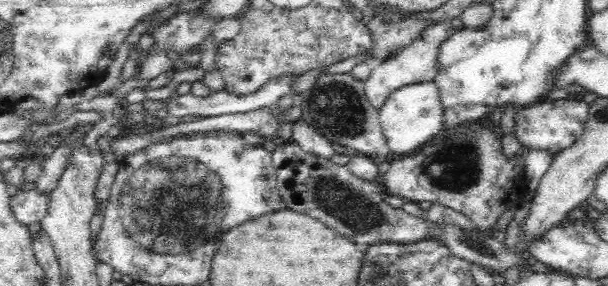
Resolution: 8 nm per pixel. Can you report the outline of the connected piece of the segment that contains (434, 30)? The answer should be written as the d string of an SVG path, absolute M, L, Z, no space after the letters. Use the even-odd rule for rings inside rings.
M450 21L427 27L423 30L422 36L418 37L412 46L402 48L402 50L398 51L398 54L394 54L392 58L388 58L388 60L384 60L384 62L373 66L368 80L364 81L366 99L370 106L379 110L379 108L384 107L386 100L396 90L409 86L410 84L430 82L433 76L436 76L438 45L452 36L455 30Z

